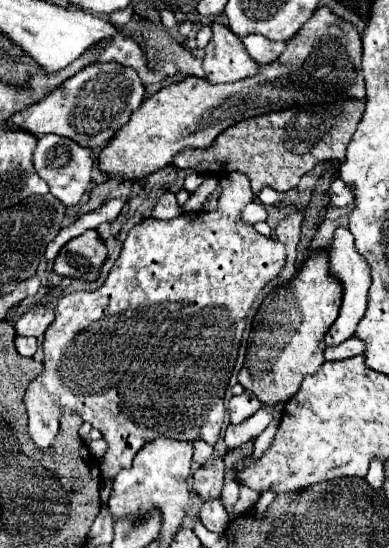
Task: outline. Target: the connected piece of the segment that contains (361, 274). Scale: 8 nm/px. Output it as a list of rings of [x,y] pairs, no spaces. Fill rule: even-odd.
[[[344,226],[336,228],[334,242],[332,242],[332,248],[328,250],[328,254],[330,254],[330,272],[332,272],[332,276],[342,280],[342,284],[344,284],[344,298],[342,298],[340,314],[338,314],[338,318],[332,324],[330,330],[328,330],[324,340],[326,340],[326,346],[338,346],[338,344],[342,344],[342,342],[346,342],[348,338],[354,336],[356,326],[358,326],[360,318],[364,316],[364,312],[368,308],[368,290],[372,286],[372,278],[370,278],[370,264],[356,250],[354,236],[350,234],[348,228],[344,228]]]

